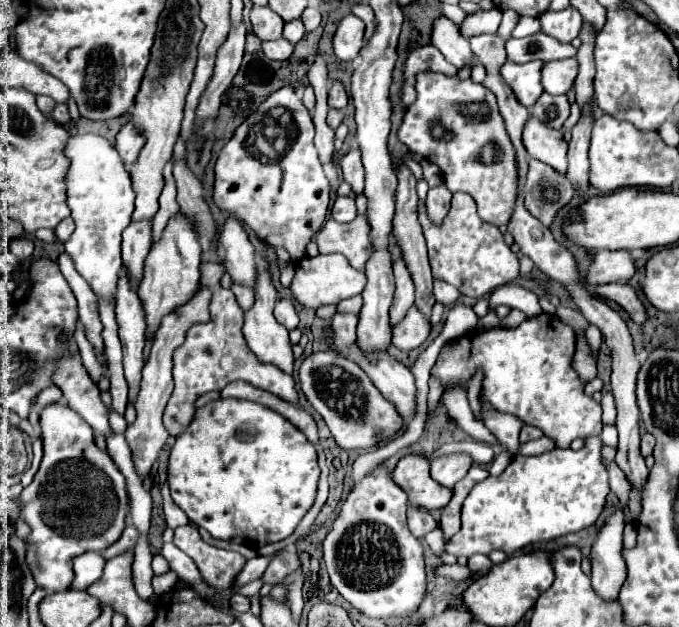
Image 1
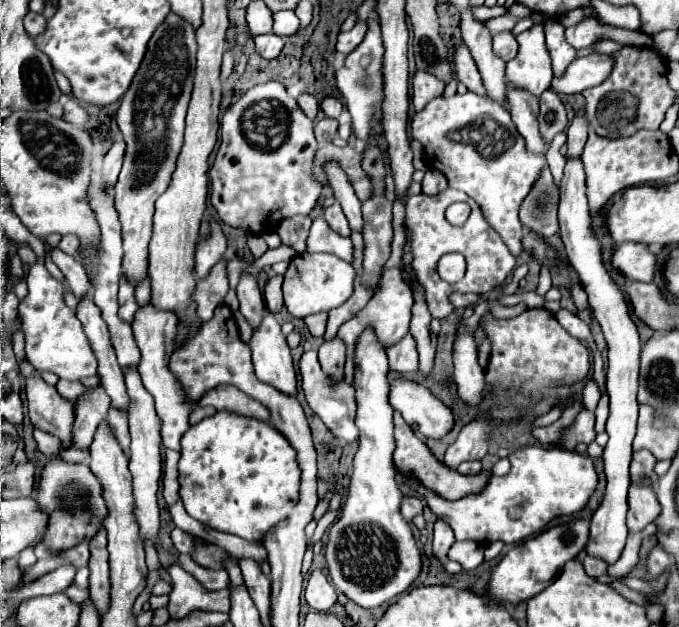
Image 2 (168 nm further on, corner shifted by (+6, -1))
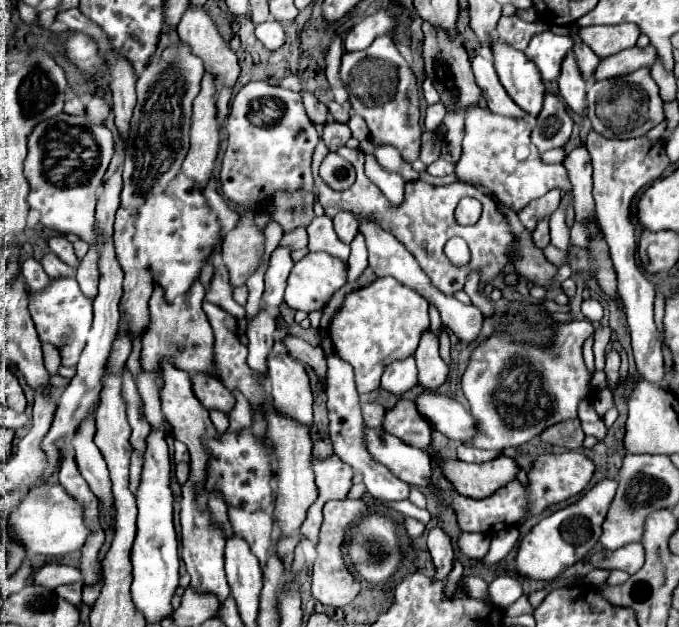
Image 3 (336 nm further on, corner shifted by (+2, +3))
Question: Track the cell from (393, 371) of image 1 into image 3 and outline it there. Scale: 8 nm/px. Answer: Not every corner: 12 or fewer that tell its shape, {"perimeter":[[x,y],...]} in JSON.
{"perimeter":[[425,390],[421,416],[451,440],[467,444],[479,424],[457,400]]}

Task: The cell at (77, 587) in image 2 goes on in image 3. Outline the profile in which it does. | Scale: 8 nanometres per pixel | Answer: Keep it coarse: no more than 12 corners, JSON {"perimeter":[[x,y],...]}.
{"perimeter":[[83,584],[57,586],[57,596],[77,606],[81,604]]}

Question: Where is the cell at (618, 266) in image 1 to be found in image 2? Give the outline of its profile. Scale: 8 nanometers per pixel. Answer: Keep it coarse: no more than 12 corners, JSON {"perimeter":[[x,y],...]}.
{"perimeter":[[645,244],[615,246],[611,266],[627,280],[651,282],[655,256]]}

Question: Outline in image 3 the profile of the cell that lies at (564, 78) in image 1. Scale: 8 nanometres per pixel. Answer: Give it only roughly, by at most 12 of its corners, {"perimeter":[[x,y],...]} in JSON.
{"perimeter":[[629,48],[601,60],[595,78],[651,68],[657,48]]}

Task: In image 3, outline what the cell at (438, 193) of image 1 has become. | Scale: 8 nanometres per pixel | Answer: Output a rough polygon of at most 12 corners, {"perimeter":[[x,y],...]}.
{"perimeter":[[435,160],[427,166],[433,176],[455,172],[455,166],[447,160]]}

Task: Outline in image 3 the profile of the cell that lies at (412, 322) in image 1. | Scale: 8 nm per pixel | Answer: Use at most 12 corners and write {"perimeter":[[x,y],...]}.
{"perimeter":[[413,358],[389,364],[381,388],[397,398],[417,386]]}

